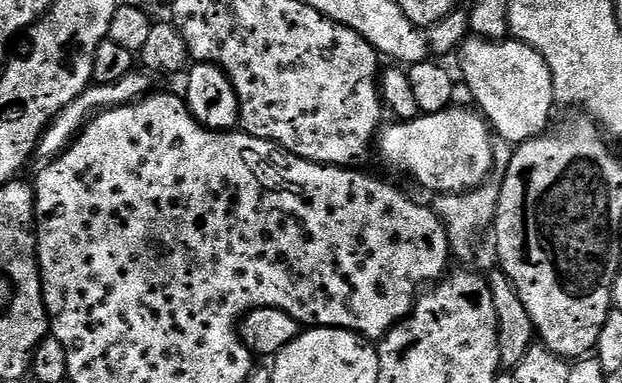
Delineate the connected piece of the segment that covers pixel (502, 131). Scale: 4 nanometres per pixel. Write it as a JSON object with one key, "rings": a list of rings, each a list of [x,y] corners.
{"rings":[[[473,35],[459,46],[458,57],[467,87],[478,103],[478,110],[500,140],[520,145],[542,136],[548,130],[548,116],[556,104],[552,72],[535,48],[514,39],[485,41]]]}

